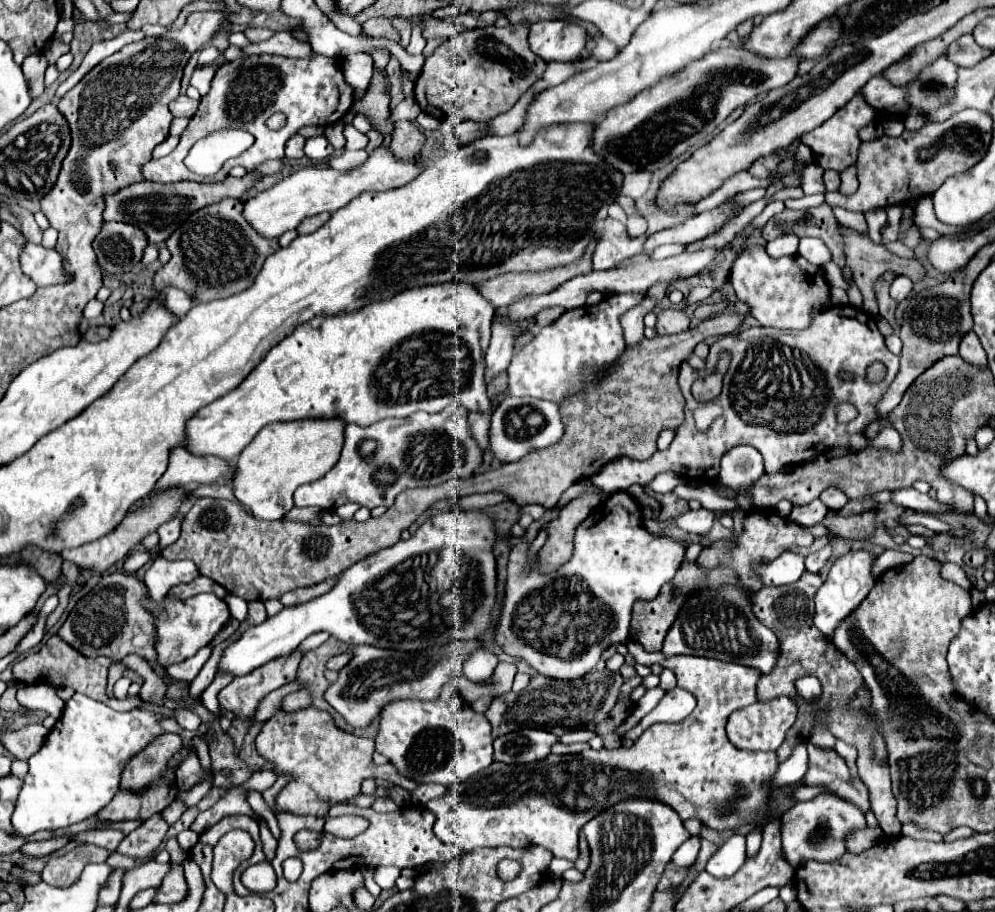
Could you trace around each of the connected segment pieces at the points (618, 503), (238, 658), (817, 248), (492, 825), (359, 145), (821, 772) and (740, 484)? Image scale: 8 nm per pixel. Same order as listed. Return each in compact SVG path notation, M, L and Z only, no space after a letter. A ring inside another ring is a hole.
M613 492L605 498L591 516L581 522L573 538L573 556L553 572L539 570L539 556L529 554L531 542L513 546L507 564L505 604L495 642L511 656L527 660L541 676L555 680L575 680L591 672L601 660L603 650L629 640L631 610L637 600L653 600L661 586L669 582L681 566L685 548L667 536L653 536L643 526L639 502L627 492Z
M459 508L451 510L451 514L439 512L427 518L425 524L421 524L409 540L399 540L395 546L383 548L351 564L337 576L337 584L327 594L321 594L319 598L313 598L303 604L285 606L279 614L269 616L259 626L253 626L247 632L243 632L239 640L235 640L229 648L225 648L219 668L231 672L233 676L245 676L251 670L267 664L271 658L289 654L309 634L327 632L329 636L351 646L369 644L403 652L427 650L431 646L443 646L451 640L475 640L479 642L479 646L475 648L475 654L471 654L471 658L463 662L463 672L473 682L491 678L499 660L485 646L481 636L491 626L491 610L497 602L497 560L493 554L495 544L497 544L497 530L489 514Z
M801 238L797 254L803 256L803 258L807 258L807 262L811 262L815 266L823 266L825 262L831 260L831 250L819 238Z
M627 642L629 654L635 656L639 664L651 666L661 664L663 668L675 670L677 686L689 690L697 698L695 710L677 724L653 724L647 728L639 740L631 748L615 748L615 750L585 750L579 754L557 756L549 754L545 760L533 764L501 764L493 762L489 768L481 770L479 774L471 776L465 782L459 782L447 792L445 796L433 798L427 802L427 808L437 814L437 822L433 826L435 836L443 844L453 844L459 850L475 850L475 848L495 848L495 846L511 846L511 848L525 848L525 846L543 846L553 852L557 858L567 858L571 862L577 860L579 848L577 838L579 830L585 822L589 822L601 810L633 796L655 798L669 804L681 820L697 818L709 828L725 830L725 828L741 828L745 824L765 824L761 820L767 802L767 790L763 782L771 778L771 774L779 766L779 758L775 752L747 752L735 748L727 734L725 724L731 712L745 708L755 700L755 684L761 678L761 672L749 666L711 660L701 656L685 656L677 654L667 658L661 652L645 652L639 642Z
M345 124L345 130L343 130L345 138L347 138L347 144L345 144L345 150L363 150L367 146L367 136L357 132L353 128L353 124Z
M809 746L809 768L803 776L805 786L825 786L829 794L835 794L855 806L865 814L871 810L869 788L859 776L851 776L845 758L835 750L819 750L819 746Z
M735 446L721 460L719 486L733 492L733 500L739 508L749 510L751 502L747 502L747 494L739 496L739 490L747 490L747 486L751 486L755 478L763 476L763 472L763 456L753 446Z

